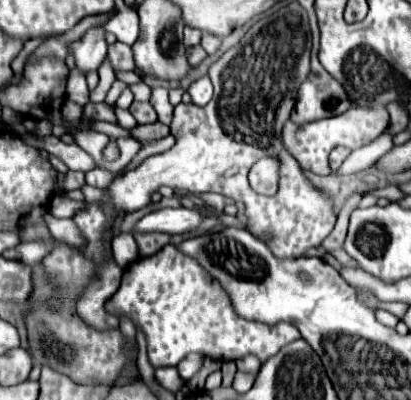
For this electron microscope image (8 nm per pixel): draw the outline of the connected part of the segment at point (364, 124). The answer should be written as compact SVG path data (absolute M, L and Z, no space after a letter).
M357 105L357 107L351 107L349 111L337 115L337 117L311 121L311 123L305 123L301 127L289 119L283 127L281 141L283 141L283 147L297 160L301 169L313 171L317 175L329 175L327 157L329 157L329 151L333 147L341 145L347 149L359 149L359 147L371 143L375 137L379 137L387 127L389 127L389 113L383 105L371 105L371 107Z

